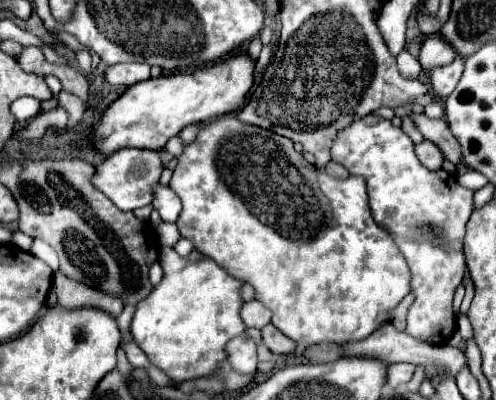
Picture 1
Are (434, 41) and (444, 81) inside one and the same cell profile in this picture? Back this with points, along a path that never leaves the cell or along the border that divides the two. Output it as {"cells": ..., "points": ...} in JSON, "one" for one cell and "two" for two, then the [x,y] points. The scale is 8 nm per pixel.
{"cells":"two","points":[[429,86],[431,84],[432,69],[450,64],[456,58],[457,54]]}

